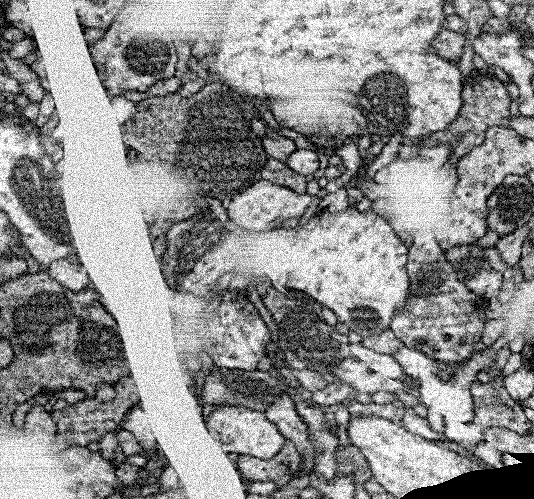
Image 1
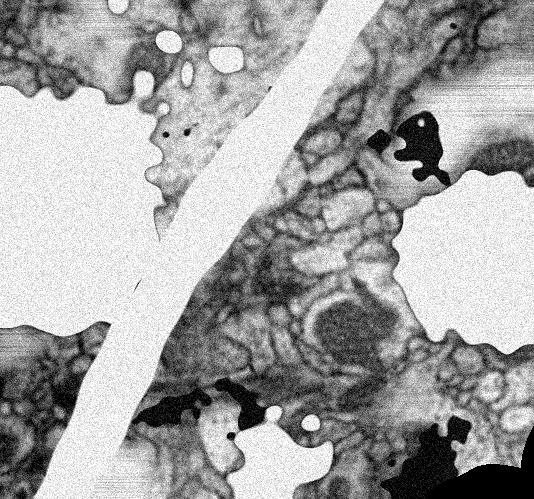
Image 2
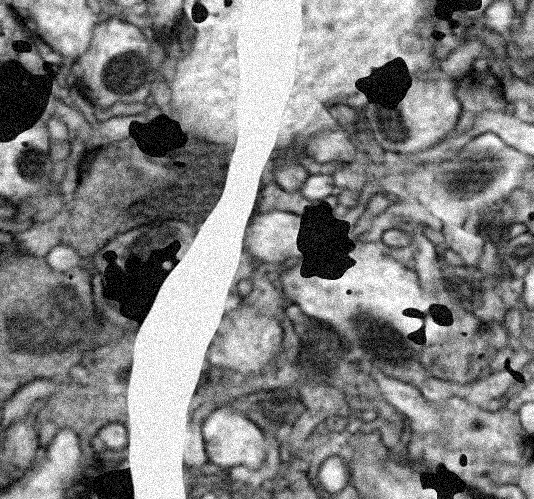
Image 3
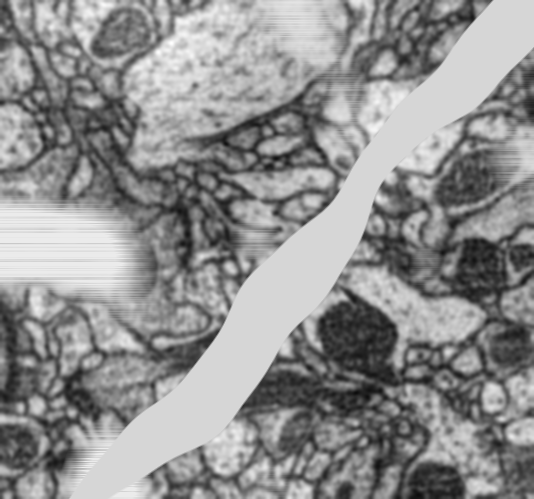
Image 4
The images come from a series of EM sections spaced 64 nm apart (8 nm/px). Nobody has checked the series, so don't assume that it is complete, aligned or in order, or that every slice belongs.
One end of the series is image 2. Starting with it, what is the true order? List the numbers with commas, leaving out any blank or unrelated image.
2, 4, 3, 1

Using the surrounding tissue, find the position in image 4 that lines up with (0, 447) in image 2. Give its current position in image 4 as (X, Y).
(15, 447)

